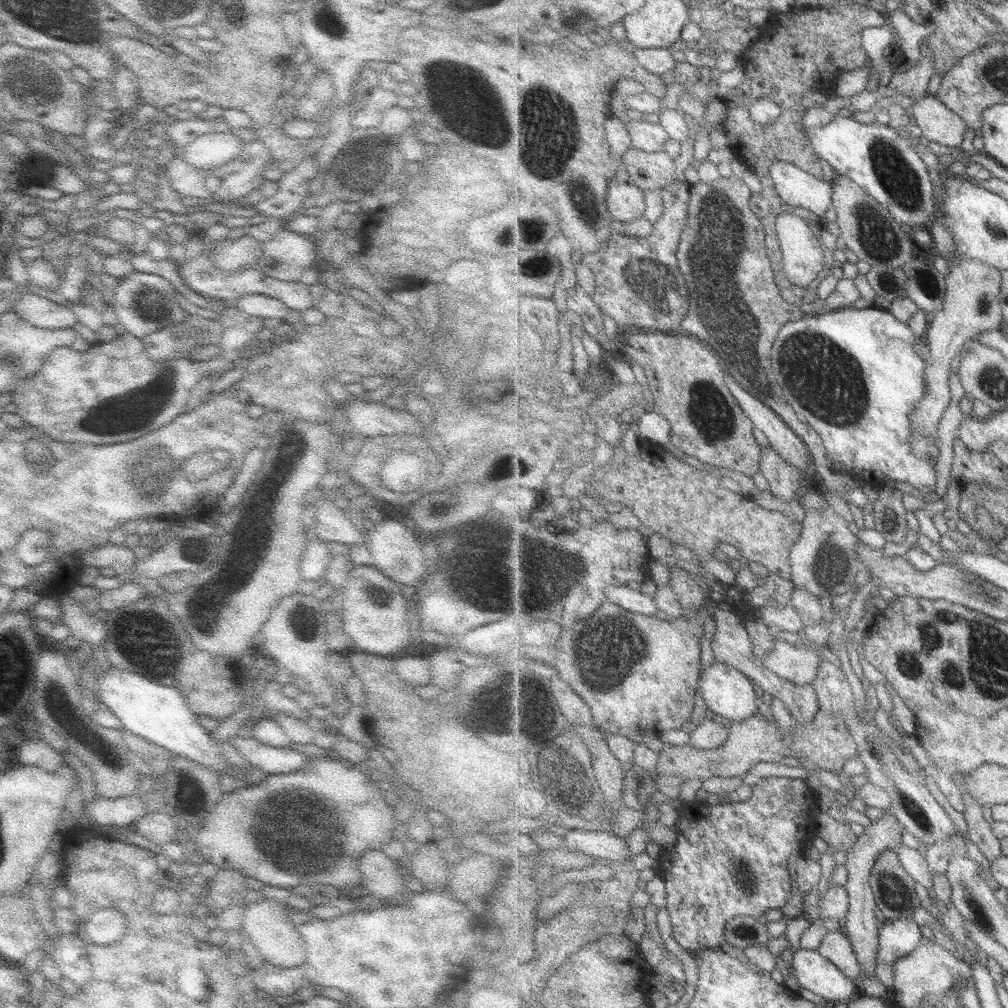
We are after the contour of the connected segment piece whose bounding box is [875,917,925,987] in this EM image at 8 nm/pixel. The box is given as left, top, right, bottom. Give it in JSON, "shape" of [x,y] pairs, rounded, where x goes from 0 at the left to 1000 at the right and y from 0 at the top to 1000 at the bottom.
{"shape":[[[906,911],[879,912],[873,919],[869,968],[879,979],[888,976],[888,953],[904,946],[917,931],[917,922]]]}

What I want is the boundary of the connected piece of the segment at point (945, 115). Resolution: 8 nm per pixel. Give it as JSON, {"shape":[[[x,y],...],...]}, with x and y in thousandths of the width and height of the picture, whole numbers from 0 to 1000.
{"shape":[[[920,93],[919,96],[908,101],[903,115],[904,122],[910,124],[922,140],[951,147],[960,127],[956,116],[941,108],[928,94]]]}

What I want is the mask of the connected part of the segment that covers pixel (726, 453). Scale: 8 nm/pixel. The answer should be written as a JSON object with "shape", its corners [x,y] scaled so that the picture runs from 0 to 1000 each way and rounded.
{"shape":[[[625,327],[623,329],[628,329],[628,331],[626,331],[626,333],[622,333],[622,329],[618,330],[615,346],[619,352],[621,352],[621,355],[623,355],[627,360],[633,360],[636,362],[636,364],[638,364],[642,379],[644,381],[644,386],[647,389],[649,395],[647,407],[650,407],[654,411],[660,413],[660,415],[662,415],[662,417],[664,417],[664,419],[667,421],[667,441],[670,442],[676,449],[680,449],[685,453],[688,453],[689,456],[693,456],[698,461],[702,460],[704,462],[711,463],[718,468],[722,466],[728,466],[729,468],[737,468],[737,470],[741,472],[747,472],[747,470],[754,468],[756,444],[753,442],[753,440],[751,440],[751,437],[749,437],[749,431],[747,431],[747,419],[741,413],[738,405],[733,401],[730,393],[727,393],[725,386],[723,385],[722,378],[720,377],[723,371],[719,371],[719,361],[714,356],[710,348],[706,345],[706,343],[698,340],[691,334],[684,334],[680,331],[668,332],[664,330],[660,331],[654,328],[643,327]]]}

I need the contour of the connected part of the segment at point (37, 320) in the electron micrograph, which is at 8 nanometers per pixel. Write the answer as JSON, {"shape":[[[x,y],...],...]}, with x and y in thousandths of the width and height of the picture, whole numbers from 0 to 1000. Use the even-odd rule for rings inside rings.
{"shape":[[[37,292],[23,293],[11,304],[11,309],[25,320],[46,327],[70,325],[76,319],[68,303],[56,302],[49,295],[42,296]]]}

